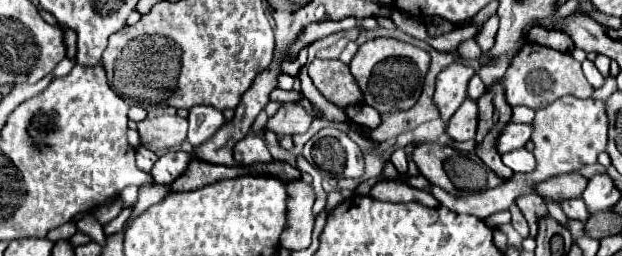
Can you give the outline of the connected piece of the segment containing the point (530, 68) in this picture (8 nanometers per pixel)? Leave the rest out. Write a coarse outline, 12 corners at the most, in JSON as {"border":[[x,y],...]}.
{"border":[[527,42],[501,80],[511,108],[593,88],[569,52]]}

